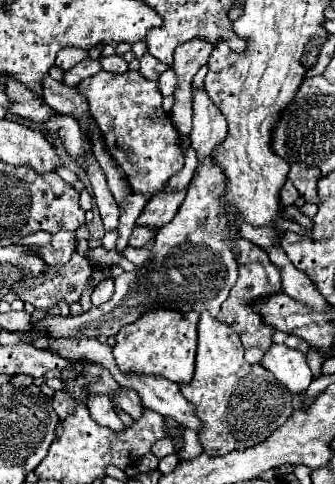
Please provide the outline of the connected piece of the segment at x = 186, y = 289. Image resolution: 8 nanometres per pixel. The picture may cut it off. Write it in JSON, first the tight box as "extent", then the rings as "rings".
{"extent":[29,89,237,339],"rings":[[[193,89],[193,129],[189,139],[197,153],[199,165],[175,219],[157,231],[149,263],[131,273],[117,275],[115,293],[101,307],[91,307],[81,315],[45,315],[39,325],[31,325],[29,331],[33,335],[49,333],[53,339],[81,339],[99,335],[111,337],[117,335],[123,325],[137,321],[145,311],[159,307],[197,313],[209,311],[213,317],[217,317],[221,303],[229,297],[229,291],[237,281],[237,261],[229,243],[235,237],[235,231],[229,227],[227,211],[221,209],[227,177],[213,161],[213,151],[225,141],[227,131],[227,119],[219,113],[209,95],[203,89]]]}

